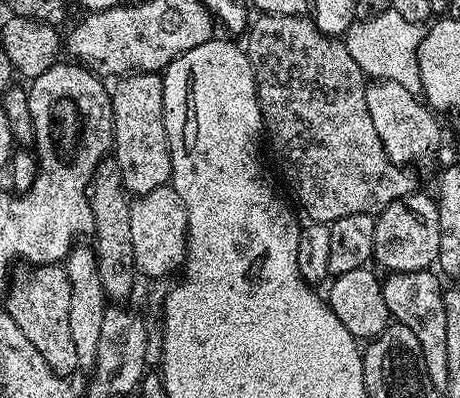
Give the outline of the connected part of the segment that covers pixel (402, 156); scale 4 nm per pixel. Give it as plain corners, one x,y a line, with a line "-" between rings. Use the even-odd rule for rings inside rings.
383,79
373,82
373,85
371,82
365,88
364,94
374,131
378,131
378,139
382,139
382,147
394,164
401,167
415,166
415,161
420,161
427,153
434,152
440,141
437,114
417,94
406,91
402,83

